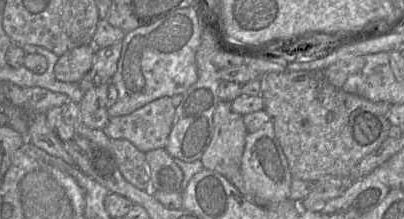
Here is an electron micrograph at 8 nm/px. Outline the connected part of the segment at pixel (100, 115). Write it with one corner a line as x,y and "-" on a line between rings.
108,84
94,86
79,104
83,123
91,129
104,129
110,120
107,108

